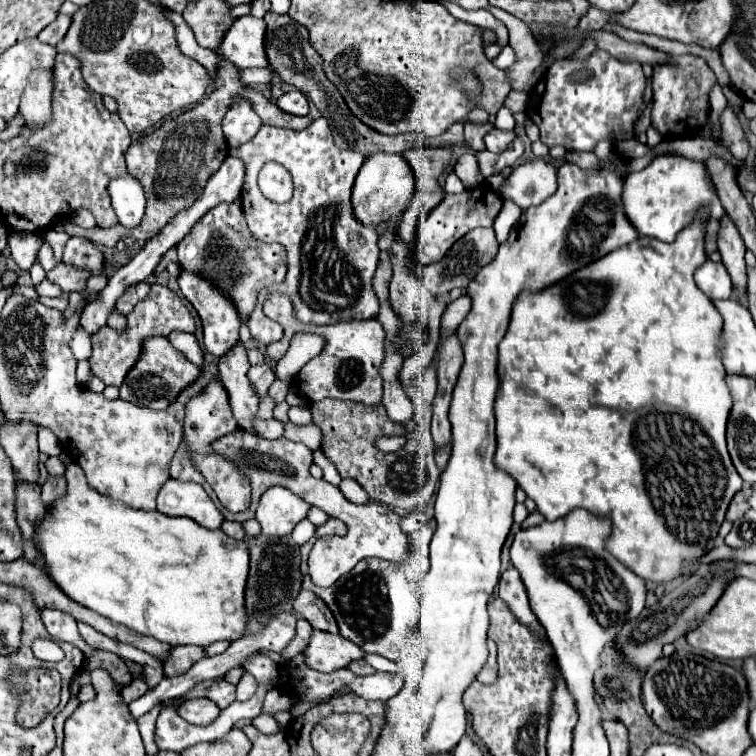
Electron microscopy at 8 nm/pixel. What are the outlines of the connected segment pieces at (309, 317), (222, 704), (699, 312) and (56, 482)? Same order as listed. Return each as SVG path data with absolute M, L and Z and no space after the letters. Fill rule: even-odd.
M325 117L303 131L263 125L251 141L231 149L229 155L245 161L241 209L251 235L257 241L281 243L287 251L287 277L275 287L291 297L297 319L315 325L373 319L379 311L371 287L379 261L379 237L375 227L361 225L351 211L351 187L365 155L337 149ZM267 161L281 163L293 175L295 195L285 205L277 205L259 193L257 175Z
M223 679L215 681L211 685L211 689L207 691L207 697L219 705L219 709L225 709L229 707L233 701L235 701L235 687Z
M701 213L701 217L693 221L693 225L687 225L677 235L675 243L661 243L655 239L639 237L637 241L625 245L623 249L617 249L601 257L599 261L575 271L573 275L565 277L563 281L539 293L523 291L513 307L507 335L503 337L499 345L499 363L503 367L503 373L501 373L499 395L495 399L495 421L497 421L495 463L497 467L507 471L517 481L517 485L527 493L527 497L531 497L537 503L537 509L545 515L547 521L555 521L577 507L591 511L595 517L609 517L611 533L605 541L607 551L613 557L617 557L623 565L627 565L631 571L635 571L643 579L651 579L653 583L669 583L681 577L683 569L689 563L699 561L699 557L703 557L707 551L713 549L713 539L717 537L719 527L725 521L729 501L743 487L743 481L731 463L731 457L727 453L727 443L725 443L725 429L727 429L727 419L729 419L729 409L733 405L733 399L729 395L729 389L725 383L727 373L721 363L721 315L717 313L711 299L705 293L701 293L701 289L693 281L695 269L703 261L707 261L707 253L705 253L707 219L709 217ZM639 461L643 467L643 473L635 473L635 469L633 471L623 469L623 467L627 469L637 467ZM667 523L673 523L675 531L671 531Z
M49 477L47 483L43 483L43 491L41 491L41 499L45 501L45 509L49 509L49 505L53 505L53 501L57 501L57 497L65 495L65 479L63 477Z

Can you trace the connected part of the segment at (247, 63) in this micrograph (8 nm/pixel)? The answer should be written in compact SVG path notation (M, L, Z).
M245 15L233 21L227 31L219 53L227 57L237 67L269 67L263 47L265 37L265 21L253 15Z

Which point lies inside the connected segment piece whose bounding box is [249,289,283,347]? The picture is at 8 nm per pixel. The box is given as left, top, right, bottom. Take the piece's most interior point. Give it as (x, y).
(263, 330)

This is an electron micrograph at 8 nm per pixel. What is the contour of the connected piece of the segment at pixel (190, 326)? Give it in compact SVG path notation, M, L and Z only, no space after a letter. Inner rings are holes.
M151 285L151 291L145 299L141 299L135 309L127 315L127 329L123 333L117 333L111 327L99 329L91 341L93 341L93 355L89 359L93 375L97 375L105 385L121 385L129 369L133 369L133 363L139 361L139 355L143 351L143 343L149 337L169 337L173 331L183 333L195 333L195 319L191 317L185 303L173 293L169 287L163 285Z

